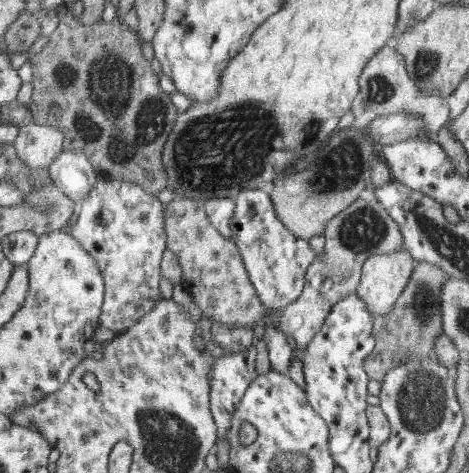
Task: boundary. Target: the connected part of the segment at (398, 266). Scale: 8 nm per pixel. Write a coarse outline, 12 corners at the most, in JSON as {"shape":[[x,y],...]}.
{"shape":[[406,249],[371,256],[358,293],[373,315],[394,310],[416,266]]}

